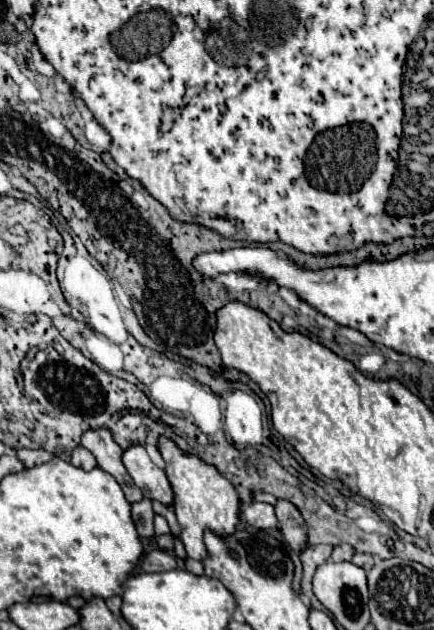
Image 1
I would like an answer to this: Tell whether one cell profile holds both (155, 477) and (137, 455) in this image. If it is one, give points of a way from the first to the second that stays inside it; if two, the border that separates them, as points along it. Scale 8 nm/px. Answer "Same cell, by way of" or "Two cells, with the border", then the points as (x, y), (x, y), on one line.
Same cell, by way of (147, 468)

